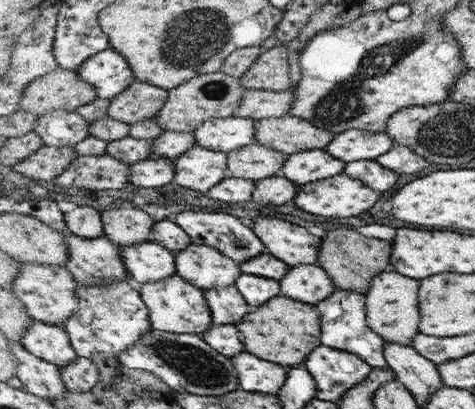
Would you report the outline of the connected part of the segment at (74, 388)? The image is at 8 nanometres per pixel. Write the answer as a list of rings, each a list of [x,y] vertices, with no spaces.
[[[80,356],[70,366],[61,366],[68,391],[85,393],[93,390],[101,382],[101,369],[89,357]]]

